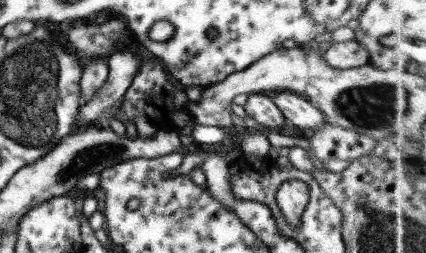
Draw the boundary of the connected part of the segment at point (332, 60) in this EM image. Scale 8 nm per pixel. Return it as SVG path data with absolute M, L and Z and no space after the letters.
M353 39L346 42L332 42L324 52L323 59L328 66L338 69L356 68L372 62L366 48Z

